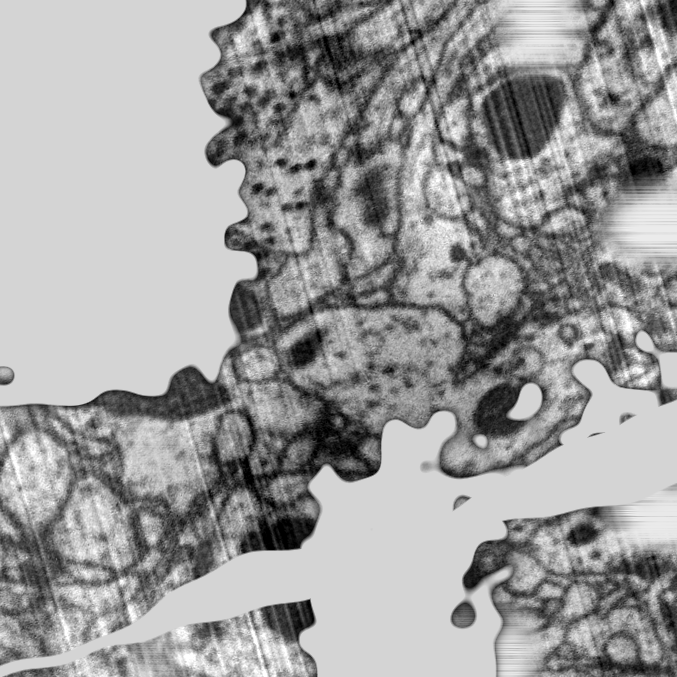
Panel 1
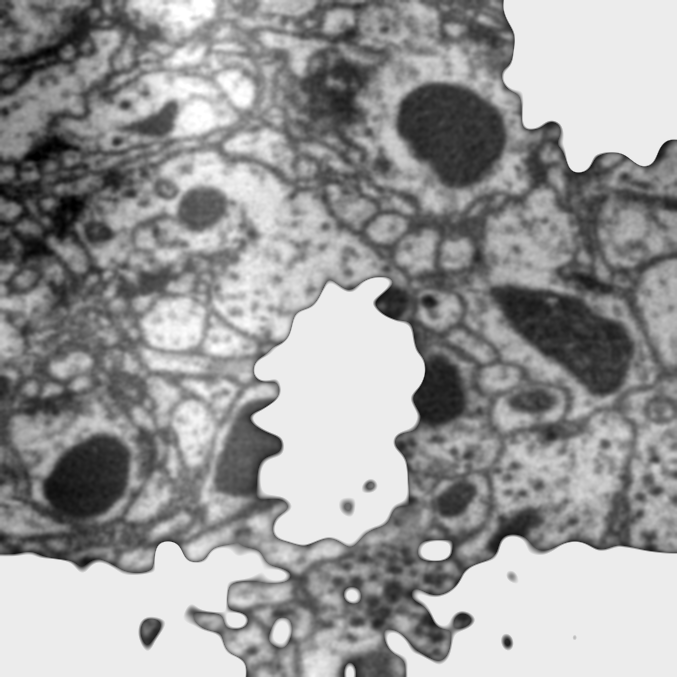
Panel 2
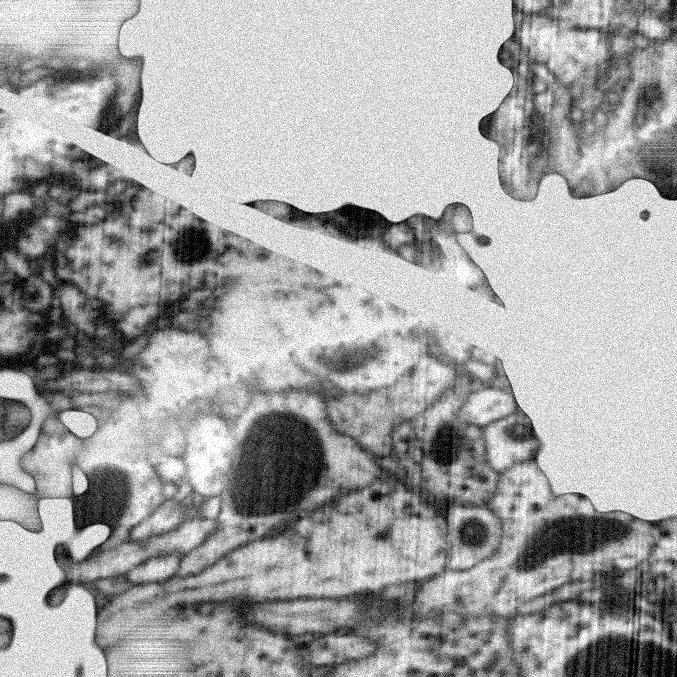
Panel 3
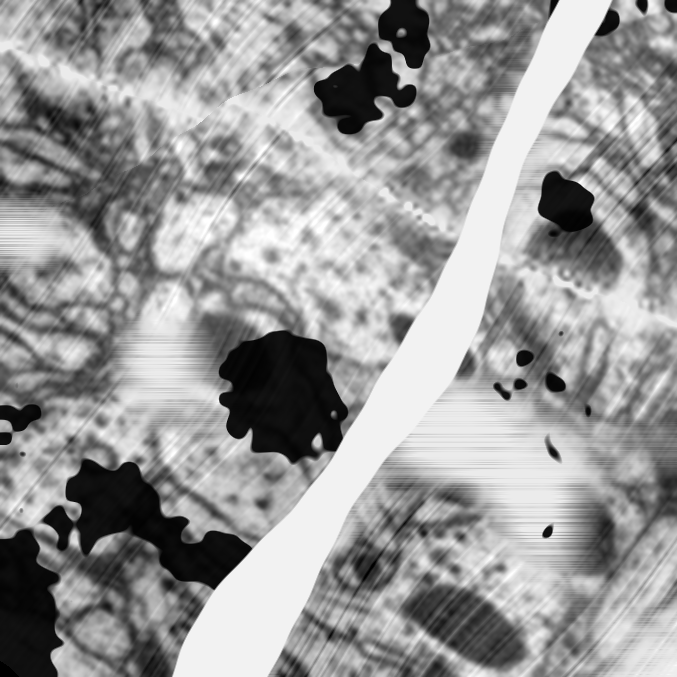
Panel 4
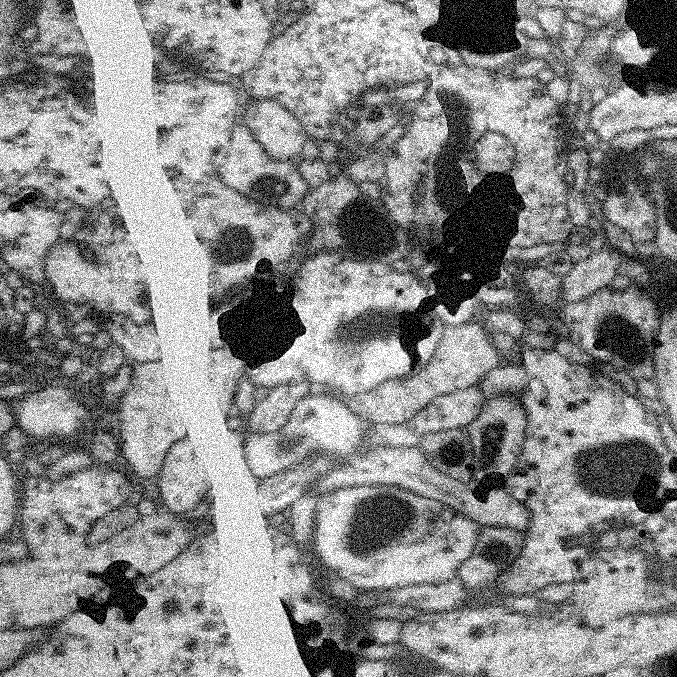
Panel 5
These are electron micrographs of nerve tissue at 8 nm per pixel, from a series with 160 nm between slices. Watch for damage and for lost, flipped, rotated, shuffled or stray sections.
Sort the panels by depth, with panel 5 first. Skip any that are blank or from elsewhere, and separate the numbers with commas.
5, 4, 3, 2, 1

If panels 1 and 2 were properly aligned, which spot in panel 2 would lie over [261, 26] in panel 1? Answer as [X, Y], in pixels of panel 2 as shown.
[319, 640]

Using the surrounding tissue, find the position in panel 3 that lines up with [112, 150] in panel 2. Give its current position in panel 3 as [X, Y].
[107, 179]

